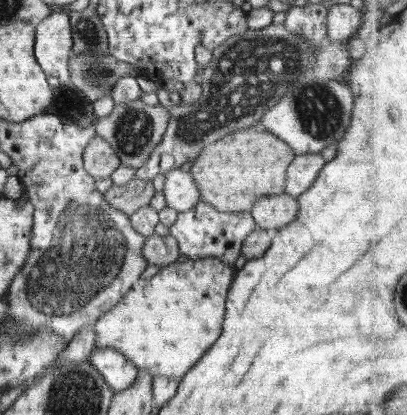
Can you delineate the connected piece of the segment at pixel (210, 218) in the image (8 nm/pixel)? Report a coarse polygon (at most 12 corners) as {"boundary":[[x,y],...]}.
{"boundary":[[201,200],[169,231],[179,253],[232,266],[257,228],[251,212]]}

